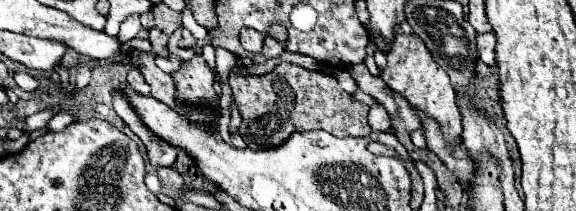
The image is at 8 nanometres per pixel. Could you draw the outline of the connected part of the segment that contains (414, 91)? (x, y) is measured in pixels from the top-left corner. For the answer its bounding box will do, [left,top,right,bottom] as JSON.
[381,35,461,141]

